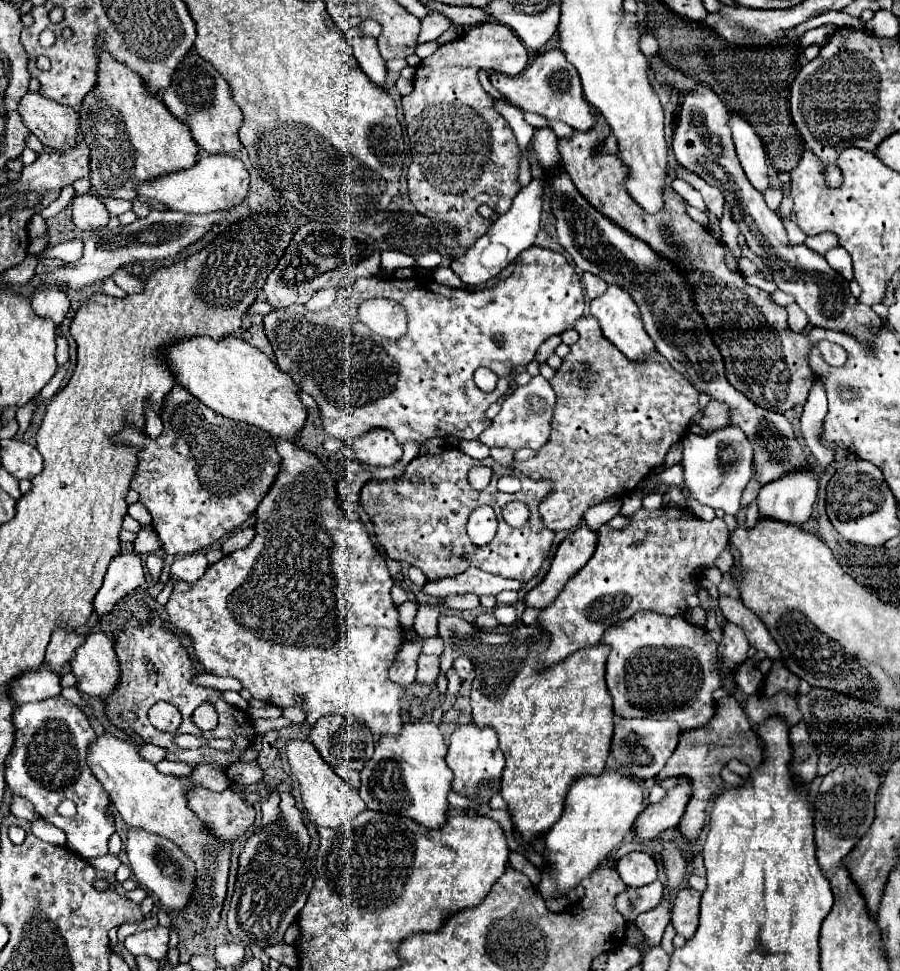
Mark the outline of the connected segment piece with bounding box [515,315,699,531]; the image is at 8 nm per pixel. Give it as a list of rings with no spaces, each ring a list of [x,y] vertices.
[[[583,315],[573,329],[579,333],[579,341],[571,345],[571,353],[549,381],[557,395],[551,437],[533,459],[515,463],[515,469],[535,481],[551,481],[553,491],[547,493],[547,499],[539,505],[541,521],[551,531],[573,531],[589,507],[637,489],[655,467],[663,465],[667,451],[685,437],[691,417],[699,411],[699,391],[681,373],[671,369],[661,353],[653,351],[641,361],[627,361],[627,357],[603,337],[599,321],[591,315]]]

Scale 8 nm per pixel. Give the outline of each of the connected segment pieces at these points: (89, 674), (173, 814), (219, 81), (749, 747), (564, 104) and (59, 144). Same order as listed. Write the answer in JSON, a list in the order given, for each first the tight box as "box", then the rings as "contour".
[{"box":[71,633,119,701],"contour":[[[105,633],[89,635],[75,651],[71,671],[77,677],[77,689],[85,695],[103,701],[115,693],[115,685],[119,685],[119,659],[113,641]]]},{"box":[87,735,231,929],"contour":[[[99,735],[87,749],[87,765],[95,779],[107,791],[111,805],[119,811],[121,819],[131,827],[141,827],[149,833],[161,835],[171,839],[177,847],[181,847],[197,865],[197,879],[195,879],[195,893],[189,907],[183,913],[175,913],[175,925],[187,929],[205,929],[215,927],[219,921],[219,913],[223,907],[223,899],[227,893],[227,875],[229,875],[229,855],[231,845],[217,841],[213,835],[207,833],[207,827],[195,817],[195,813],[187,807],[185,791],[195,785],[205,785],[213,791],[223,791],[227,787],[225,769],[219,765],[197,765],[191,777],[173,777],[163,775],[151,761],[139,757],[135,745],[111,735]]]},{"box":[163,51,243,155],"contour":[[[189,51],[185,61],[175,69],[171,85],[163,93],[163,103],[177,119],[189,125],[193,139],[207,153],[231,155],[243,147],[237,137],[237,131],[243,123],[243,113],[239,105],[235,105],[227,81],[215,71],[215,67],[211,67],[209,61],[201,59],[199,53]]]},{"box":[657,697,763,841],"contour":[[[719,697],[717,699],[717,713],[715,717],[699,727],[699,729],[691,729],[691,731],[683,731],[679,737],[679,745],[673,751],[673,755],[669,757],[667,765],[661,769],[661,773],[657,775],[659,781],[663,781],[665,777],[677,777],[683,775],[687,779],[691,779],[693,783],[693,797],[687,805],[687,811],[679,823],[681,833],[693,841],[703,823],[705,823],[705,809],[709,805],[709,799],[721,791],[721,767],[727,765],[729,759],[739,759],[741,763],[745,763],[752,768],[757,767],[763,760],[763,743],[758,735],[753,731],[741,703],[735,697]]]},{"box":[489,49,591,131],"contour":[[[551,49],[545,53],[539,53],[533,59],[533,63],[529,65],[529,69],[525,69],[517,77],[491,73],[489,79],[491,79],[491,85],[507,101],[511,101],[515,107],[521,107],[523,111],[531,111],[531,113],[539,113],[547,119],[563,121],[579,131],[591,129],[591,109],[585,103],[579,73],[569,61],[565,61],[561,49]]]},{"box":[19,91,79,151],"contour":[[[27,91],[21,101],[19,101],[19,115],[25,123],[25,127],[39,137],[39,141],[45,145],[45,147],[51,147],[55,151],[67,151],[71,147],[75,147],[75,135],[79,131],[79,115],[75,109],[71,107],[63,107],[47,97],[43,97],[41,93],[31,93]]]}]

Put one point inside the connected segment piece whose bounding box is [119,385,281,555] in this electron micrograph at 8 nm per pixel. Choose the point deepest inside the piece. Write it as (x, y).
(205, 474)

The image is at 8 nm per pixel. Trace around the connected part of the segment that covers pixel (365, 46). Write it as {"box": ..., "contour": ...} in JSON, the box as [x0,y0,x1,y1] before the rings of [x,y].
{"box":[345,27,387,87],"contour":[[[357,27],[345,31],[345,39],[347,39],[349,45],[353,47],[361,71],[363,71],[363,73],[365,73],[377,87],[385,87],[387,69],[385,69],[385,61],[383,61],[383,57],[379,55],[377,41],[375,41],[373,37],[361,35]]]}

